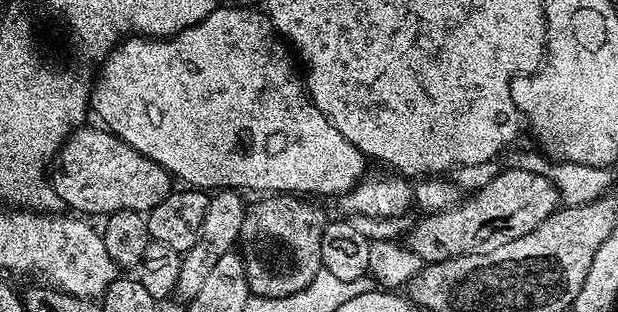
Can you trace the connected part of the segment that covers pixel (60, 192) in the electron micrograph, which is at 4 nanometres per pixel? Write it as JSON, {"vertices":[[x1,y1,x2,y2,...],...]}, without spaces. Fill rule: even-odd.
{"vertices":[[90,127,74,129,56,157,52,187,59,201,70,207,67,209,87,217,99,218,111,216,120,210,145,214,172,191,171,185,161,180,161,175,146,176,146,172,155,171,156,165,153,162,144,159,135,148,125,144,105,127]]}

